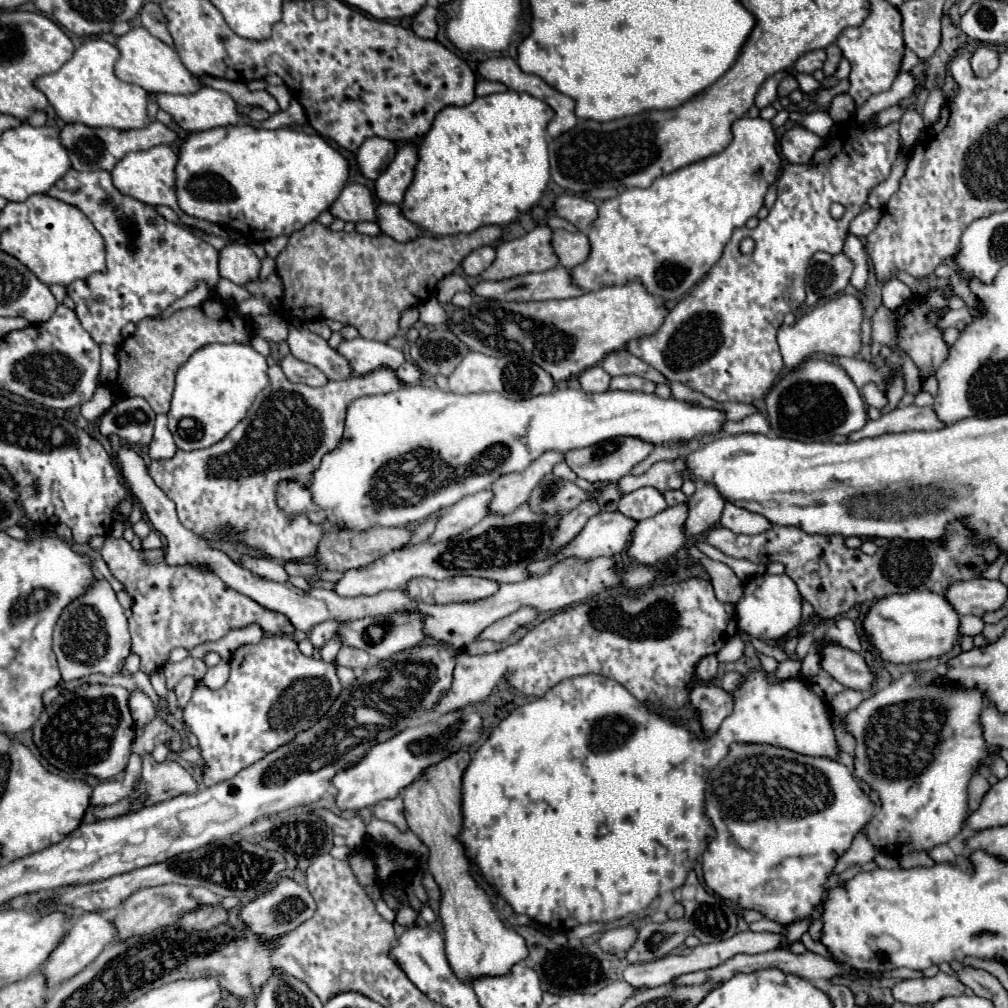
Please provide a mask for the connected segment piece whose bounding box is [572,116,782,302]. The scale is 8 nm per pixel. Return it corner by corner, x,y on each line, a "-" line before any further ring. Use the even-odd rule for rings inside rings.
744,116
734,122
732,134
734,138
724,152
660,176
648,188
628,188
616,198
604,200
600,204
600,216
588,234
592,252
586,264
580,264
572,270
574,284
586,292
592,292
604,286
620,286
640,280
648,292
664,298
666,302
676,302
686,296
690,288
700,282
720,260
724,246
732,238
732,232
742,228
748,218
758,214
758,210
764,206
764,194
768,192
768,186
778,180
782,168
772,122
760,116

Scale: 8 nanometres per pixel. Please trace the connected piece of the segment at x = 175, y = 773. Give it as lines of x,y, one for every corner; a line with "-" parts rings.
150,754
144,756
140,788
132,796
146,794
146,806
156,804
160,800
168,800
172,796
184,792
196,792
198,784
190,776
190,772
178,762
162,762
158,764

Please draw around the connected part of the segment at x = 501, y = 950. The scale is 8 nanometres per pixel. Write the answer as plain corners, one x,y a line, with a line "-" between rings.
460,750
456,756
428,768
416,784
402,792
408,828
428,848
428,872
442,892
440,918
446,930
446,960
462,982
472,982
482,976
506,976
514,964
528,956
526,940
500,920
490,896
472,878
472,862
466,856
464,844
458,840
462,832
462,774
468,764
470,754

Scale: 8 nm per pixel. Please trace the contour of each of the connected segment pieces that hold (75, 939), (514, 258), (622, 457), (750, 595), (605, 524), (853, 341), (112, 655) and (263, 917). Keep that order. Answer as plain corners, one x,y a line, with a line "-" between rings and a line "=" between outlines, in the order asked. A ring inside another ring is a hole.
90,912
86,916
82,916
80,920
72,922
68,926
68,936
64,936
64,944
60,944
60,948
56,948
56,952
52,952
50,960
44,964
42,972
44,976
48,976
48,986
64,982
72,976
76,976
78,972
82,972
92,960
96,960
96,956
118,936
116,924
108,914
102,912
=
536,226
524,238
500,242
496,246
496,260
482,278
506,280
520,274
546,272
554,266
558,266
558,256
552,248
552,228
=
614,438
588,448
566,452
566,464
572,468
574,474
578,474
578,478
584,478
588,482
618,482
622,476
630,474
630,470
638,462
642,462
652,452
652,448
652,444
644,444
636,438
=
758,574
746,582
744,596
736,604
736,614
738,614
738,630
740,632
760,638
764,642
776,642
800,624
802,596
790,576
=
600,512
588,520
584,530
568,546
554,554
552,560
540,560
540,564
532,564
532,574
548,572
548,568
552,568
560,556
584,556
584,560
590,560
592,556
620,554
630,546
636,524
636,520
626,518
620,512
=
842,294
838,298
828,300
826,304
820,304
812,308
812,312
804,314
796,320
792,326
782,326
778,332
778,344
784,358
786,368
796,368
800,360
806,360
808,356
816,352
824,352
830,356
858,356
862,350
862,320
864,320
864,306
860,298
852,294
=
96,580
96,584
80,600
74,600
62,612
54,628
54,654
58,658
62,680
66,682
88,678
92,674
112,676
112,672
124,670
126,658
130,656
128,620
116,592
106,580
=
284,878
272,892
266,892
258,900
242,906
240,918
248,928
252,928
252,932
260,932
260,936
280,936
300,926
304,920
310,920
314,912
316,912
316,902
312,894
302,884
296,884
294,880

